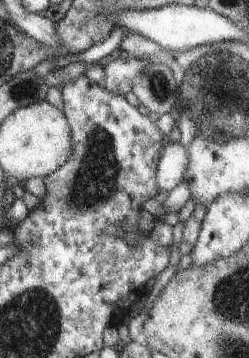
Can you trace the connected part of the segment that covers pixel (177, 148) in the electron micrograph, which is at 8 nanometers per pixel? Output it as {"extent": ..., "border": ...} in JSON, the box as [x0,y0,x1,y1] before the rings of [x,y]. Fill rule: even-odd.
{"extent":[157,141,189,192],"border":[[[180,141],[168,142],[162,151],[161,164],[157,166],[157,187],[159,192],[170,192],[185,180],[189,166],[189,151]]]}

